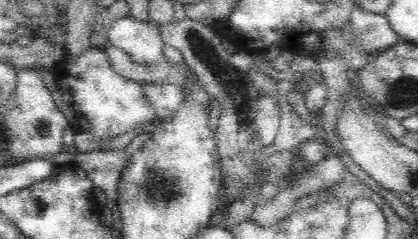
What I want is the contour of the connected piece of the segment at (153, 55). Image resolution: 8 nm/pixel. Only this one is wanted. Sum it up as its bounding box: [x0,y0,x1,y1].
[107,16,164,64]

